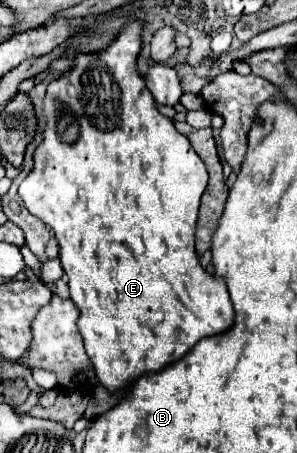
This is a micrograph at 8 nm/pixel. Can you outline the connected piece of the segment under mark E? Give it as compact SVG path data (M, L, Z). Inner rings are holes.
M142 20L128 22L104 50L90 52L90 54L76 54L72 70L64 74L62 78L56 78L48 84L48 90L44 96L44 118L46 118L46 130L42 134L44 138L34 150L32 172L20 184L20 198L24 200L28 212L40 218L56 234L56 240L60 246L60 262L68 276L70 298L80 310L78 330L84 338L86 354L90 356L96 368L96 376L100 384L106 386L110 392L116 392L118 388L128 386L130 382L134 382L146 372L162 370L164 366L182 358L200 338L220 334L228 330L234 322L234 310L232 310L232 302L230 302L224 280L210 276L200 266L196 250L194 250L194 228L196 228L196 218L198 218L200 196L208 186L206 164L202 164L202 158L194 152L190 140L174 128L174 122L158 112L156 102L150 90L146 88L144 78L138 72L138 56L142 50L142 30L144 30Z

